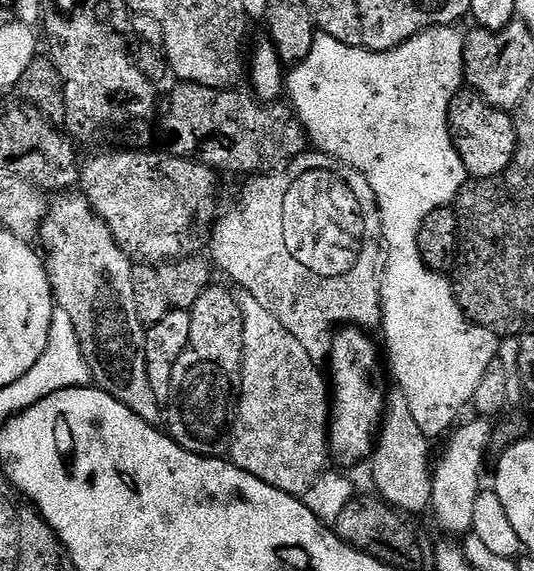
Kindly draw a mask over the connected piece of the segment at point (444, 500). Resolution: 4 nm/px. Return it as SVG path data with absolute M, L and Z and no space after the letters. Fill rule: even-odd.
M473 417L470 423L462 422L448 436L449 444L441 455L441 461L432 468L433 501L431 515L441 522L446 536L461 537L472 532L475 521L475 501L481 496L481 470L485 467L485 454L491 451L494 424L485 417Z

